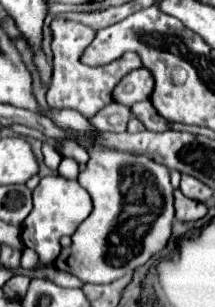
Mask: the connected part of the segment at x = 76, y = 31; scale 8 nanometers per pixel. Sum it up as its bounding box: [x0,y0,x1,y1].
[48,18,142,118]

